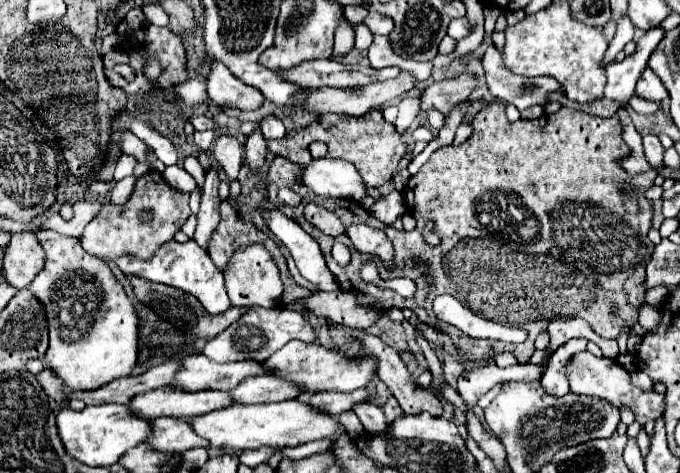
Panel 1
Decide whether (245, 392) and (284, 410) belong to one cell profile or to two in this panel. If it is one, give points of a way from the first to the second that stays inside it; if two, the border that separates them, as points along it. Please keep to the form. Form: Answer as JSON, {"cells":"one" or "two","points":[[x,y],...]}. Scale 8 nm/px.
{"cells":"two","points":[[232,402],[240,404],[263,404],[299,398]]}

